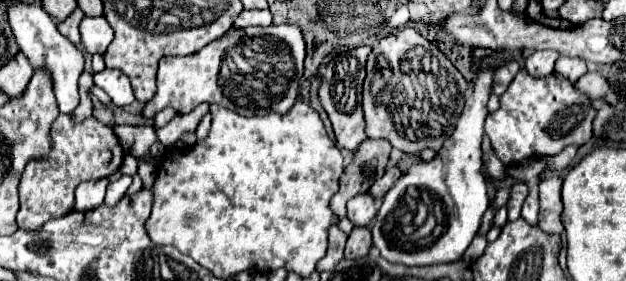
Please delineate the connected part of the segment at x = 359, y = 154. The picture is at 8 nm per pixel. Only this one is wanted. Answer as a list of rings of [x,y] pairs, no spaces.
[[[364,140],[354,152],[352,162],[340,178],[340,190],[334,194],[330,208],[338,218],[346,216],[346,202],[356,194],[364,194],[386,172],[386,162],[392,146],[380,140]]]

